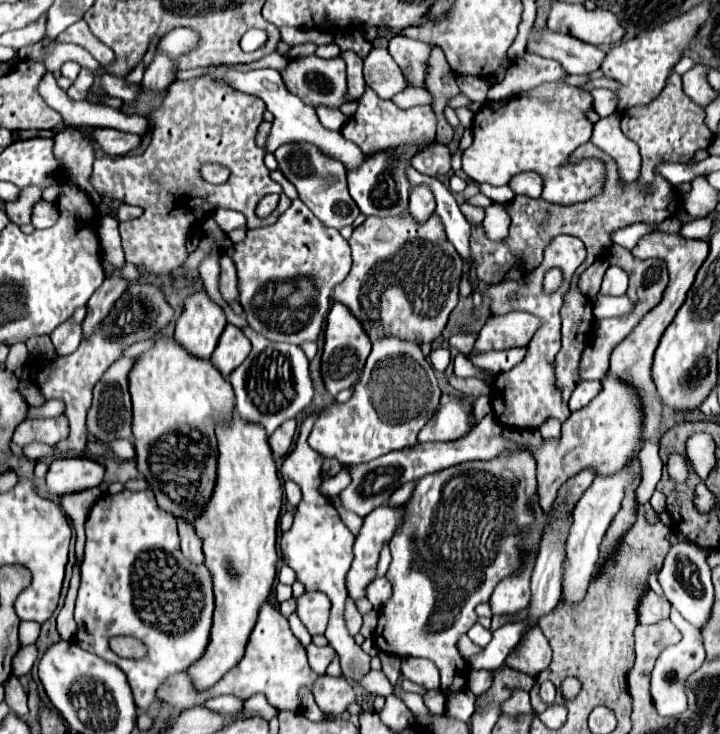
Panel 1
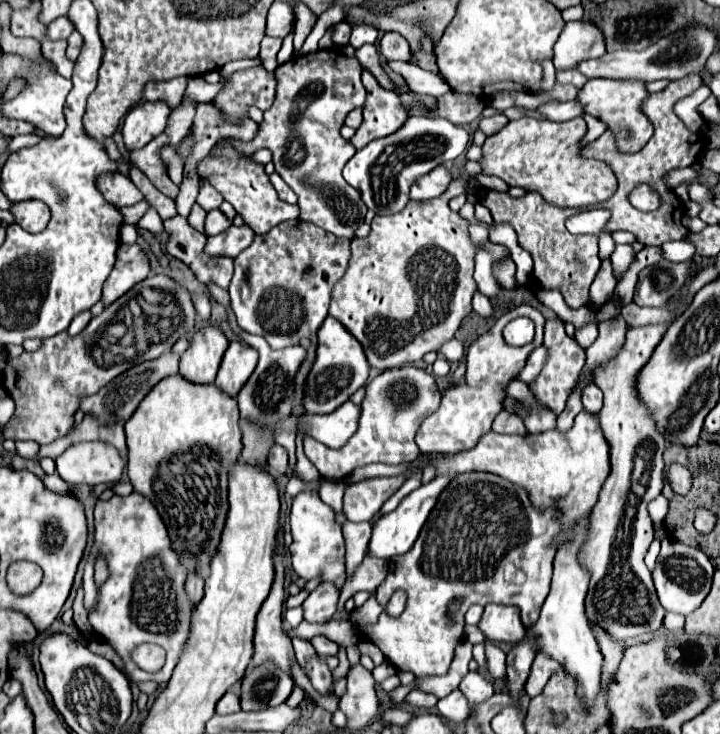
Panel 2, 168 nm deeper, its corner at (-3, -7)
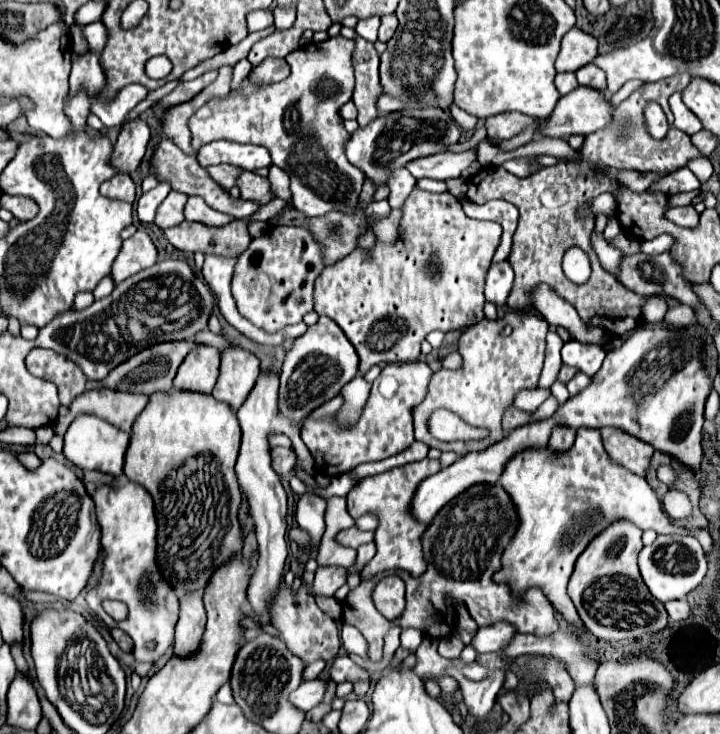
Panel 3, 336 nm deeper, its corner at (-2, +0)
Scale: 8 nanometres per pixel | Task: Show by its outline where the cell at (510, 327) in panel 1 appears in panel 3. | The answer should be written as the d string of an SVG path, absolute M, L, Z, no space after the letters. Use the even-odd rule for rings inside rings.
M518 310L518 312L506 312L500 320L482 320L474 326L470 326L458 340L458 352L464 358L464 364L460 370L438 370L432 374L428 396L420 406L414 410L414 432L416 440L428 444L430 448L438 450L454 450L458 454L470 452L470 450L484 450L490 444L502 440L502 426L500 418L502 412L512 404L512 398L522 388L536 388L538 376L544 362L544 338L548 332L548 322L540 316L536 316L530 310ZM510 324L514 332L510 336L502 336L504 326ZM448 408L450 412L458 414L466 424L474 428L486 428L490 432L484 440L454 440L454 442L442 442L434 438L428 430L428 418L434 410Z

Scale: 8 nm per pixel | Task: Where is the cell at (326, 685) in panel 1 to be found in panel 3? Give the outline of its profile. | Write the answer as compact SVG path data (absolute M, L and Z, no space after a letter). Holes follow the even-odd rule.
M288 586L280 588L270 606L270 622L272 626L280 630L282 640L286 642L288 650L296 654L304 664L312 664L316 660L332 662L336 658L338 648L340 648L338 624L316 606L314 596L310 594L308 586L302 586L296 592L292 592Z

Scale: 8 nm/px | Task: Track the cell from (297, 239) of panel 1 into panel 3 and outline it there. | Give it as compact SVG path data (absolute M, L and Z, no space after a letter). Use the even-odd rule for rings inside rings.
M270 226L262 236L252 238L248 250L238 258L232 276L232 296L238 312L254 326L266 332L280 332L284 326L302 322L304 314L314 310L314 282L326 268L322 244L302 226Z

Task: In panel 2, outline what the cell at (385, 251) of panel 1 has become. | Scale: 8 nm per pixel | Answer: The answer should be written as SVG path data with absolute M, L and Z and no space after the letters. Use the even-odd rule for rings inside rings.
M454 179L449 184L446 191L433 199L433 201L409 201L407 207L401 211L401 213L395 213L395 215L375 215L373 223L371 223L371 233L365 237L365 239L353 239L351 241L351 257L349 257L349 265L347 265L347 271L345 275L335 283L333 291L331 291L331 303L329 303L329 315L333 315L349 333L353 333L353 337L363 345L363 351L365 351L365 357L369 361L371 367L379 369L379 371L385 371L385 369L391 369L391 367L403 367L403 365L411 365L411 363L417 363L425 353L429 351L437 351L441 343L453 339L455 331L459 329L461 321L473 311L471 307L471 299L477 291L477 283L473 279L473 271L475 271L475 253L477 253L477 245L471 241L469 237L469 221L463 219L459 213L451 211L449 209L449 201L460 195L468 194L467 181L462 179Z

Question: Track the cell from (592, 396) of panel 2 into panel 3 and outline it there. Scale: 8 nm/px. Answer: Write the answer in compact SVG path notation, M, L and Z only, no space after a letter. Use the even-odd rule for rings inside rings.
M578 372L578 374L568 382L568 392L570 392L570 396L580 394L586 386L590 386L590 382L592 382L590 376L586 376L584 372Z

